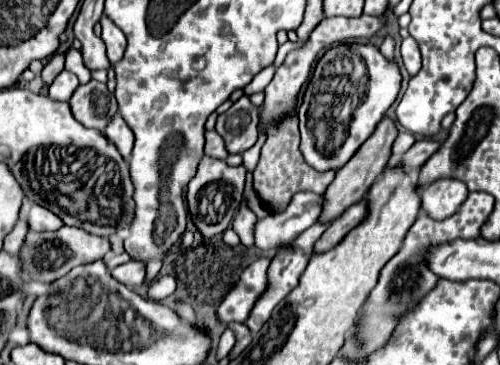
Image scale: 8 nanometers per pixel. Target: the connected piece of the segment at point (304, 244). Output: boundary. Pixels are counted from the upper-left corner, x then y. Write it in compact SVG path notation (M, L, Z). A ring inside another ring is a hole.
M317 222L313 224L311 228L307 228L305 232L301 232L301 234L293 240L293 250L277 250L277 256L273 258L271 268L269 268L269 288L267 288L267 292L261 296L261 300L255 304L255 308L251 310L251 316L249 316L247 322L245 322L251 332L261 330L261 326L269 320L271 310L283 300L283 296L287 296L287 294L297 286L299 276L303 274L303 268L307 266L307 254L311 254L313 244L321 238L321 234L327 230L327 226L329 226L327 222Z

